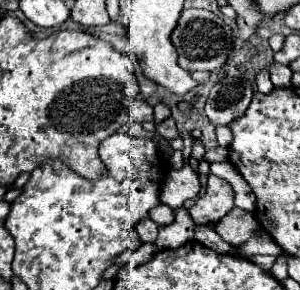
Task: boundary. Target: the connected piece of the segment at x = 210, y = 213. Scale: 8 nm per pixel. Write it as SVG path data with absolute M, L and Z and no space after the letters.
M209 174L207 190L201 198L197 198L189 214L195 220L195 224L209 224L221 220L233 206L235 202L233 202L231 186L225 180Z

